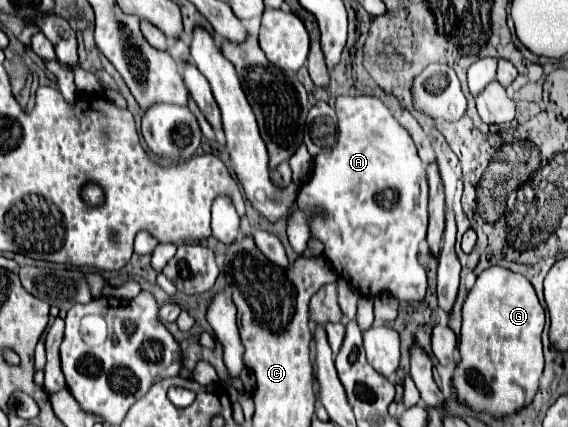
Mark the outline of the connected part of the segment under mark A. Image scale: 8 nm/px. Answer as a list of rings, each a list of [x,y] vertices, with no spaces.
[[[338,97],[338,141],[336,145],[320,153],[314,159],[314,169],[306,185],[302,185],[298,195],[300,209],[322,209],[324,217],[318,219],[312,237],[324,243],[324,257],[340,277],[344,277],[360,295],[376,297],[380,293],[390,293],[398,301],[422,301],[428,289],[428,279],[424,267],[418,263],[418,247],[426,239],[428,213],[418,205],[420,197],[420,175],[424,173],[424,163],[418,157],[416,145],[408,131],[392,117],[390,109],[376,97]]]

